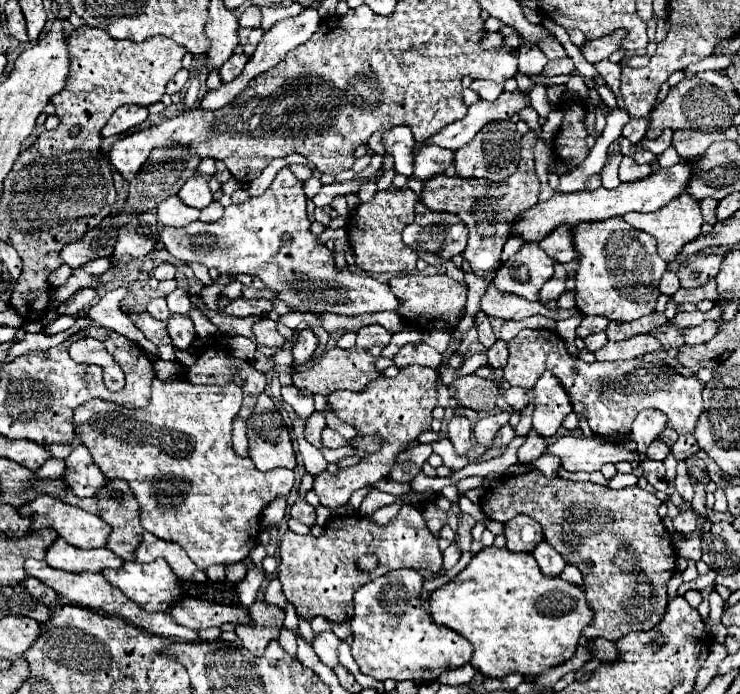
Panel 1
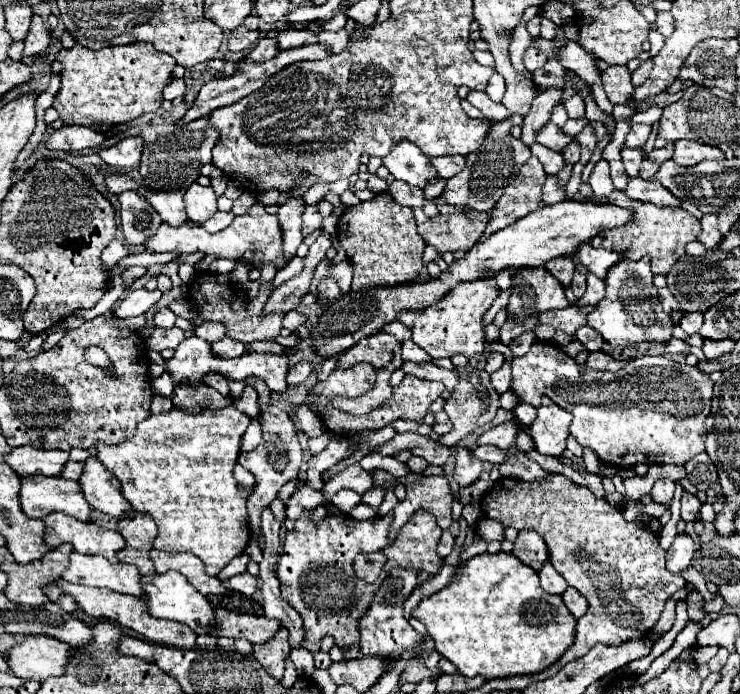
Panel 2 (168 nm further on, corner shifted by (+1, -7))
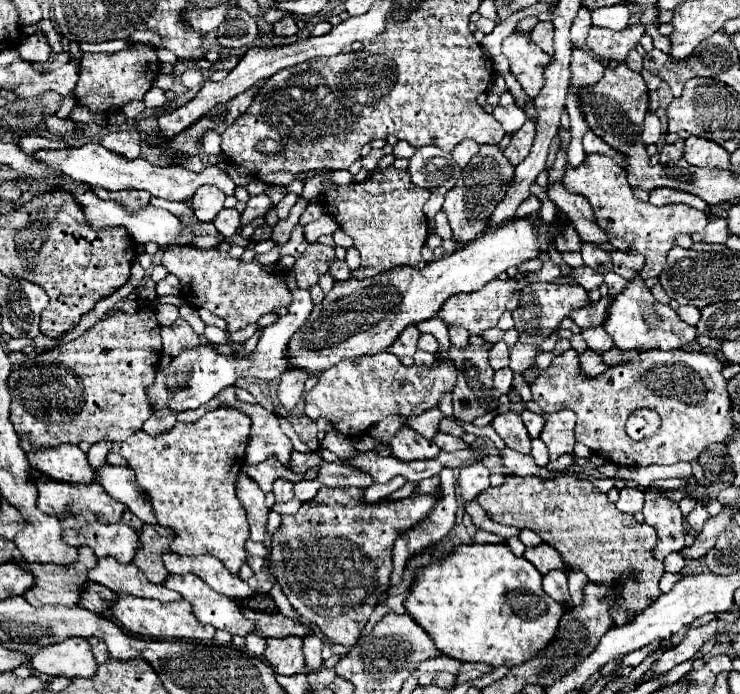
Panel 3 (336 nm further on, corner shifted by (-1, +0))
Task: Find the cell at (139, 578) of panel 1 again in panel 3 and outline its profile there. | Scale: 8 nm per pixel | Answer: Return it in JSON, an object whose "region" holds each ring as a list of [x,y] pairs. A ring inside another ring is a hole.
{"region":[[[170,574],[168,580],[164,580],[164,586],[182,594],[182,598],[190,602],[194,616],[202,624],[210,624],[218,630],[226,630],[228,634],[240,636],[250,634],[250,630],[254,628],[254,624],[242,616],[234,600],[214,592],[194,574]]]}

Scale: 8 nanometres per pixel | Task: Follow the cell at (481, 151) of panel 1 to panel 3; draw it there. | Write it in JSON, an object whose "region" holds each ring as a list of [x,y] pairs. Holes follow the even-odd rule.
{"region":[[[484,144],[480,152],[470,160],[470,164],[464,168],[464,178],[458,180],[458,184],[450,192],[446,192],[442,206],[452,226],[452,232],[460,242],[468,244],[484,232],[492,210],[508,190],[508,182],[512,176],[514,176],[514,166],[506,160],[504,150],[496,144]]]}

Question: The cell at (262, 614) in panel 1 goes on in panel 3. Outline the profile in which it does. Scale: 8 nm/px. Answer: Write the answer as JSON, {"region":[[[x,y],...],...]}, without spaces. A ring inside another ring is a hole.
{"region":[[[274,638],[266,640],[264,660],[274,668],[276,674],[298,674],[304,672],[304,654],[302,654],[302,638]]]}

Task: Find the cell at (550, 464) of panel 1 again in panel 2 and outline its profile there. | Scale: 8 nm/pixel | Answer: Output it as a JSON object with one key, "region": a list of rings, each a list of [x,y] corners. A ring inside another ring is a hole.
{"region":[[[482,445],[482,447],[476,447],[472,451],[472,455],[480,461],[490,461],[490,463],[502,463],[506,459],[506,453],[500,451],[498,447],[492,447],[492,445]]]}

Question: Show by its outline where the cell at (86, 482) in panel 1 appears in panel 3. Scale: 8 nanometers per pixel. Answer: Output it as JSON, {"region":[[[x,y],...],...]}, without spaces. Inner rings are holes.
{"region":[[[104,464],[102,468],[94,470],[94,480],[110,494],[114,500],[126,504],[126,508],[136,514],[146,524],[156,524],[156,516],[152,506],[142,496],[142,490],[136,486],[134,472],[126,466],[110,466]]]}

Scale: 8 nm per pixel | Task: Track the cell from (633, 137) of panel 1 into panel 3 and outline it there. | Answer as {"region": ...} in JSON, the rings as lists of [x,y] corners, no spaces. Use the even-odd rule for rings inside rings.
{"region":[[[650,110],[646,114],[646,120],[644,120],[644,130],[642,130],[642,142],[648,146],[648,144],[656,144],[660,140],[660,134],[662,134],[662,126],[660,126],[660,120],[658,116]]]}

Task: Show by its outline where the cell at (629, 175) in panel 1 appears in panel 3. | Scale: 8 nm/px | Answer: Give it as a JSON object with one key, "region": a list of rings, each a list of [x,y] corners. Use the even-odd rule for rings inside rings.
{"region":[[[656,188],[654,192],[650,192],[650,198],[648,198],[650,204],[654,206],[666,206],[666,204],[688,204],[696,210],[706,210],[708,204],[702,202],[698,196],[694,194],[688,194],[688,192],[678,192],[678,190],[672,190],[672,188]]]}

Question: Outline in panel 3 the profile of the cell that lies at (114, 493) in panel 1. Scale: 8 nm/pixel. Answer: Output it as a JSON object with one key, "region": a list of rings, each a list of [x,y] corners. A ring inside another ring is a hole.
{"region":[[[144,524],[138,532],[140,548],[134,554],[134,564],[146,574],[146,578],[154,584],[160,584],[166,580],[168,570],[162,564],[162,554],[168,552],[168,544],[172,540],[172,532],[168,528],[162,528],[160,524]]]}

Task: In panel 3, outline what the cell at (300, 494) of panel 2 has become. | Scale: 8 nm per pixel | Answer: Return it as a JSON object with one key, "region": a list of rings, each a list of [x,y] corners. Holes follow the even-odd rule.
{"region":[[[292,498],[288,502],[278,502],[272,506],[272,510],[278,514],[294,514],[294,512],[298,512],[298,508],[300,508],[300,500],[296,500],[296,498]]]}

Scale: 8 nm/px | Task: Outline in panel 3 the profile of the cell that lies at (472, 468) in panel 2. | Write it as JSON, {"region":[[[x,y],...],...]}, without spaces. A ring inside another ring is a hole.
{"region":[[[474,462],[470,466],[464,466],[458,476],[460,494],[466,502],[474,500],[480,492],[484,492],[490,484],[490,472],[482,462]]]}

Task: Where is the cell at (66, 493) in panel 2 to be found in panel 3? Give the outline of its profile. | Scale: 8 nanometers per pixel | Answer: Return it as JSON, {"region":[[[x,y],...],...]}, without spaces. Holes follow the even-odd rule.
{"region":[[[46,476],[36,480],[38,498],[36,504],[46,514],[92,514],[100,522],[118,522],[124,504],[112,500],[100,484],[66,484]]]}

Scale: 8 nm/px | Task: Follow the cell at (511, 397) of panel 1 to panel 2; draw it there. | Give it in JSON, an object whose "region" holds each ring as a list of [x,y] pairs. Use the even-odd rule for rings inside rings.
{"region":[[[520,403],[520,405],[514,409],[514,417],[516,417],[516,421],[518,421],[520,425],[530,427],[530,425],[534,423],[534,419],[536,419],[536,409],[534,409],[532,405]]]}

